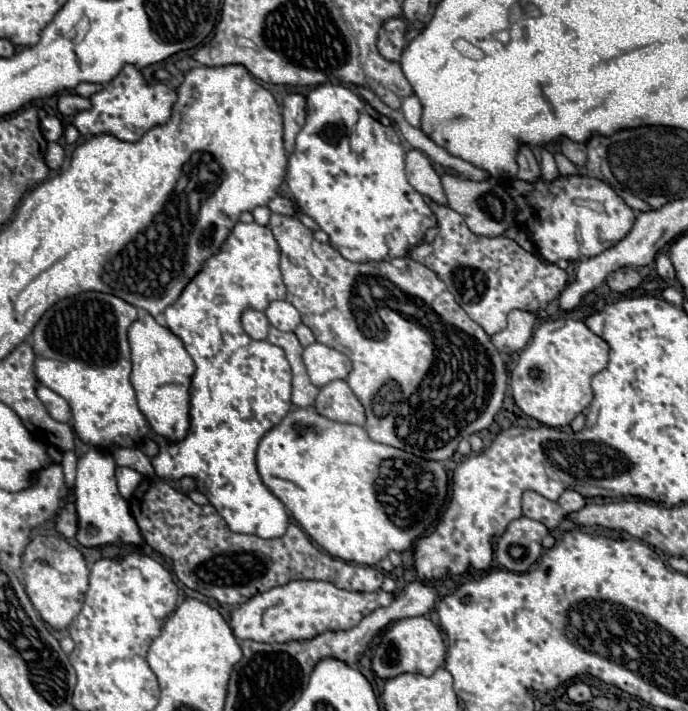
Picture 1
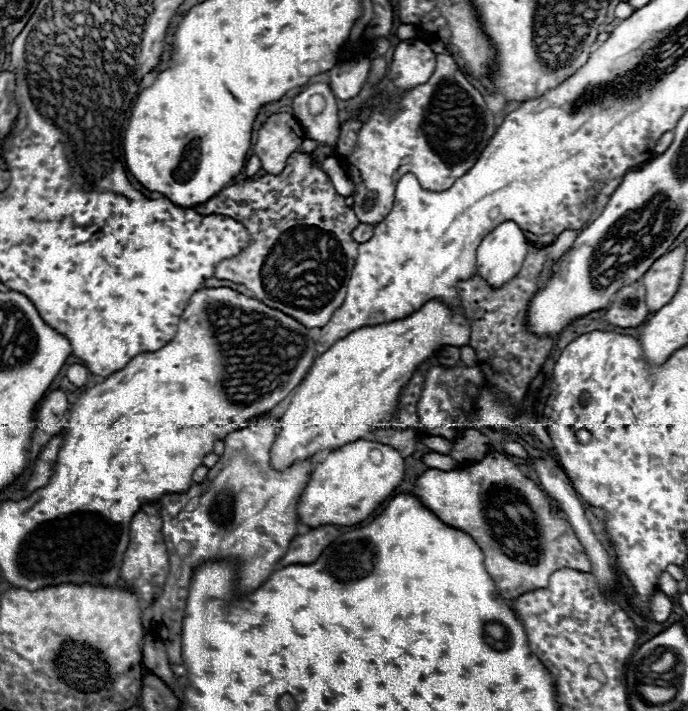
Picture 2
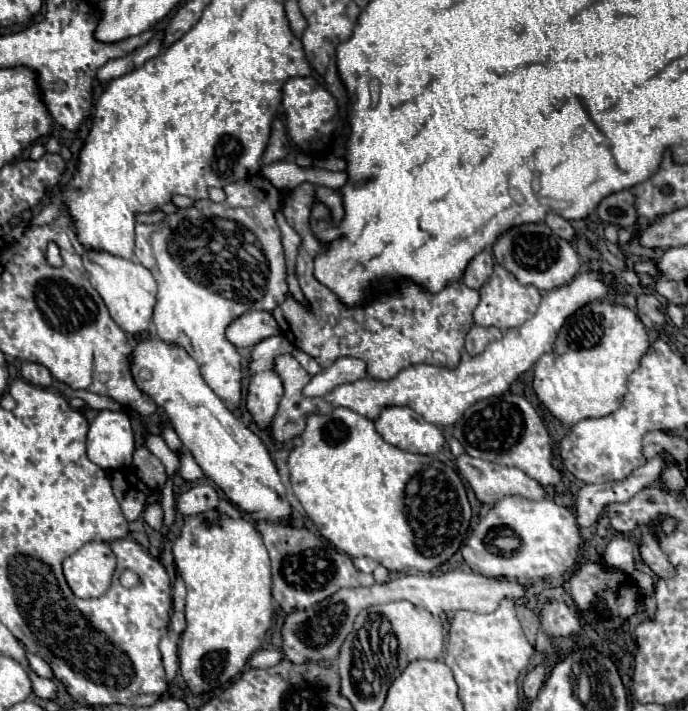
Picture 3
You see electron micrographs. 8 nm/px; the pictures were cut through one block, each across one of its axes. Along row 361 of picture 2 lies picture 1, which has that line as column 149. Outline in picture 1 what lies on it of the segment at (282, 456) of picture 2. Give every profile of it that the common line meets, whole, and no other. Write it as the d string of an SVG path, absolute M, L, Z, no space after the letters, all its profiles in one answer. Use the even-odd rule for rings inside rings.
M150 314L138 318L128 328L128 340L132 348L132 374L130 382L136 390L136 400L140 412L146 416L154 434L162 438L170 438L170 442L180 442L186 438L186 430L190 430L190 374L194 374L194 362L190 362L190 354L186 354L182 340L174 336L168 328L160 326Z

